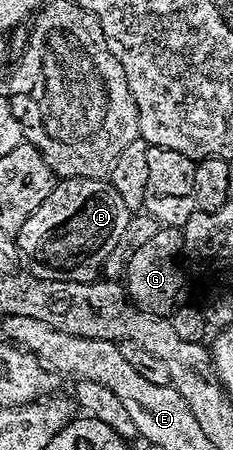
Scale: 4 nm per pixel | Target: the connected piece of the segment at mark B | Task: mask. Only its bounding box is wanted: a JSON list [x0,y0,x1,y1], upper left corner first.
[16,178,132,282]

